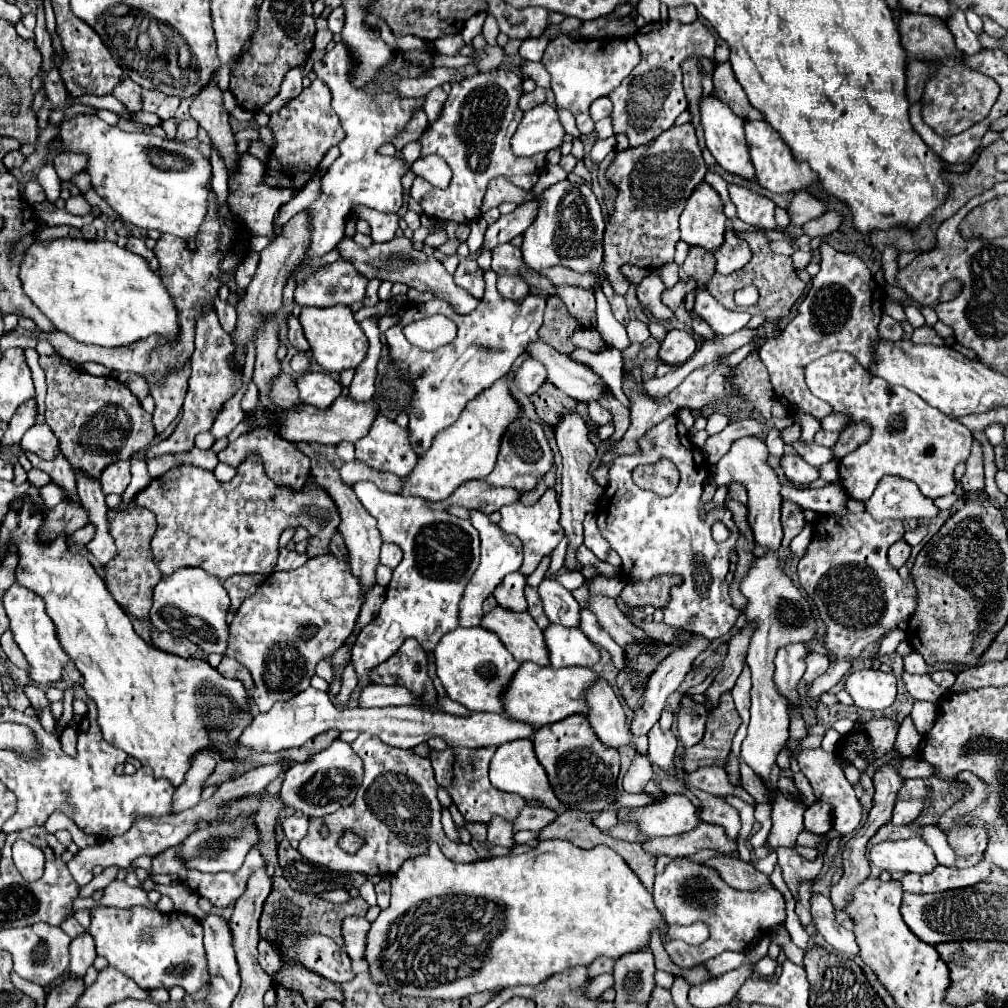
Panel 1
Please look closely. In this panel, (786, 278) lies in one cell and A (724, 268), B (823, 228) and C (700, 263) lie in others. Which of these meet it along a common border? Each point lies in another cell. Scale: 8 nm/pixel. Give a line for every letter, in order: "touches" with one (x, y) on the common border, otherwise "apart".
A: touches (746, 263)
B: apart
C: touches (709, 280)

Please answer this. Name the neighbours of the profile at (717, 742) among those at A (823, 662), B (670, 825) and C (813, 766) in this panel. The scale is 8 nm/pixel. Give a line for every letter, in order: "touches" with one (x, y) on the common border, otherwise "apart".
A: apart
B: apart
C: apart

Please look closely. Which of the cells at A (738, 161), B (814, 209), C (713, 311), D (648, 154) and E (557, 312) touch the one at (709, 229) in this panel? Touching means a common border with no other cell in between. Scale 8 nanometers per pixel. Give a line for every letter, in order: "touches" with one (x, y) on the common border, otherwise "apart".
A: apart
B: apart
C: apart
D: touches (683, 209)
E: apart

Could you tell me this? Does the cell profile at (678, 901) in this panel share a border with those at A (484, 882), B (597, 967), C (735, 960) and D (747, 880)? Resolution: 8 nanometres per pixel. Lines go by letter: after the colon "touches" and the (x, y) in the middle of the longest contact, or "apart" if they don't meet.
A: touches (680, 925)
B: apart
C: touches (723, 952)
D: touches (728, 884)

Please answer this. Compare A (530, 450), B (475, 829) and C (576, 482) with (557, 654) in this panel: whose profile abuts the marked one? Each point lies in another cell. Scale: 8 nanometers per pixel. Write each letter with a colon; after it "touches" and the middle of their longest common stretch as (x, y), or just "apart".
A: apart
B: apart
C: apart

